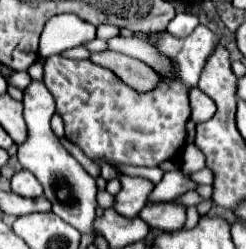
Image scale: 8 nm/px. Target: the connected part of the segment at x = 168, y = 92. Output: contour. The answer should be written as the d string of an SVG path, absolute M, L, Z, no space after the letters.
M50 56L44 66L44 84L56 100L66 138L92 160L102 156L130 166L158 166L164 160L178 158L184 148L184 124L190 118L188 84L184 82L164 80L156 90L140 94L94 62Z

